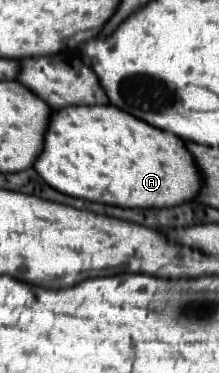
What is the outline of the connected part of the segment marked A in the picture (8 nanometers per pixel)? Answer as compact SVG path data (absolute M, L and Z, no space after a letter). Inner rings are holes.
M96 105L96 107L66 107L54 111L44 151L34 163L34 169L40 177L60 193L80 197L86 201L116 205L116 207L140 207L140 209L162 209L176 207L186 201L192 201L202 191L202 175L196 167L192 153L186 149L186 143L174 133L166 133L148 125L142 119L132 117L130 113L114 105Z

